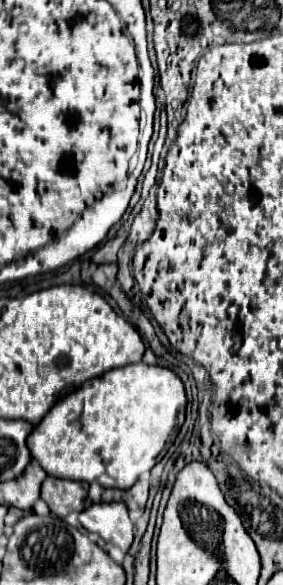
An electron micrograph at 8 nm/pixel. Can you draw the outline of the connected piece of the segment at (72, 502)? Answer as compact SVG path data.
M46 477L42 483L42 501L46 501L50 511L60 517L66 517L72 511L80 513L92 505L86 483L58 477Z

